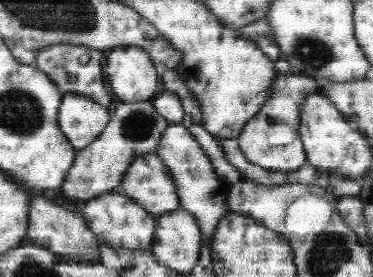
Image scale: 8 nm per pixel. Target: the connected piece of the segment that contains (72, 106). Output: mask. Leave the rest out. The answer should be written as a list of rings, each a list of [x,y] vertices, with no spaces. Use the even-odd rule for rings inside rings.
[[[66,93],[58,110],[58,123],[76,150],[89,146],[103,132],[112,112],[83,95]]]

